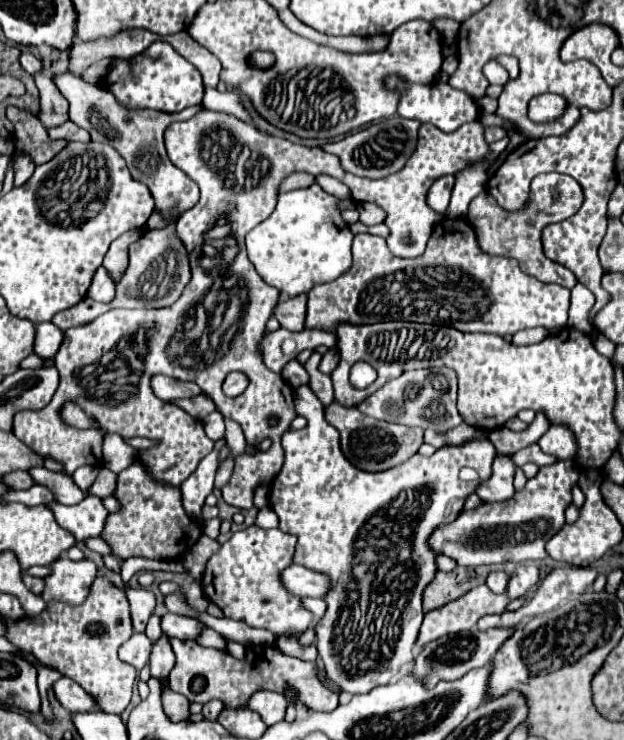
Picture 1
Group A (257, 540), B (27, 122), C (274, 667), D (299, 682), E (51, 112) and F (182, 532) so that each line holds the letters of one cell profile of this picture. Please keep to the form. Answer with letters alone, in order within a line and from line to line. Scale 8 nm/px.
A
B
C D
E
F

